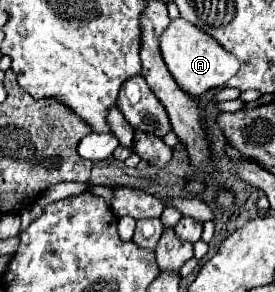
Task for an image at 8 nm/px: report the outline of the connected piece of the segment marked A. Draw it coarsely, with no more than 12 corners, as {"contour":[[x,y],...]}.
{"contour":[[181,17],[161,53],[191,97],[227,87],[237,57]]}

